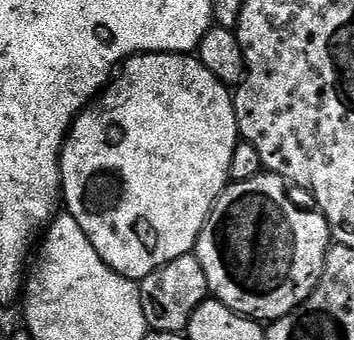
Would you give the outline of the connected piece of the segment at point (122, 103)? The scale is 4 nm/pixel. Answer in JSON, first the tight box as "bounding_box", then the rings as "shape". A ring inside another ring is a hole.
{"bounding_box":[60,53,241,279],"shape":[[[138,53],[129,57],[118,72],[108,82],[100,96],[83,109],[72,124],[72,129],[64,141],[64,149],[60,152],[60,188],[62,201],[67,212],[86,231],[90,243],[94,243],[94,251],[102,255],[102,259],[115,273],[123,277],[142,279],[150,275],[158,267],[170,263],[179,257],[189,256],[196,248],[196,241],[200,238],[202,227],[210,215],[210,211],[216,206],[216,201],[223,195],[230,184],[228,172],[230,171],[230,159],[234,156],[234,147],[241,140],[240,128],[236,122],[236,112],[232,106],[233,94],[229,86],[223,85],[200,61],[199,56],[187,53]]]}

